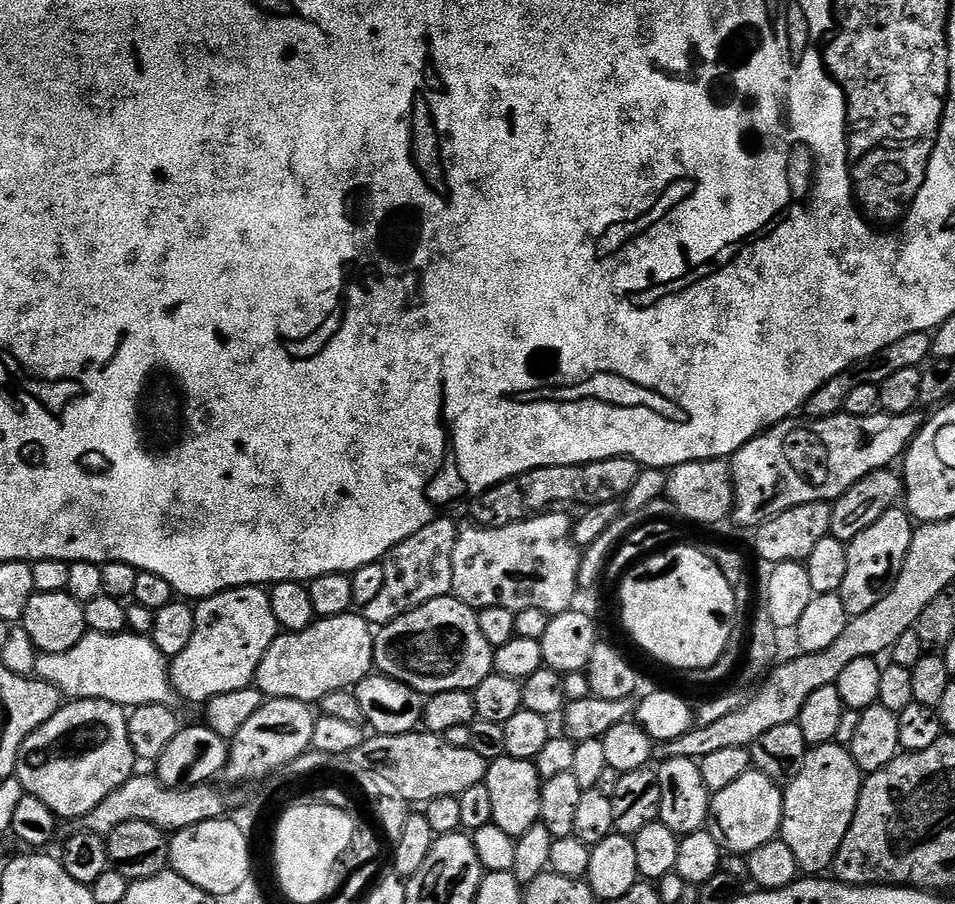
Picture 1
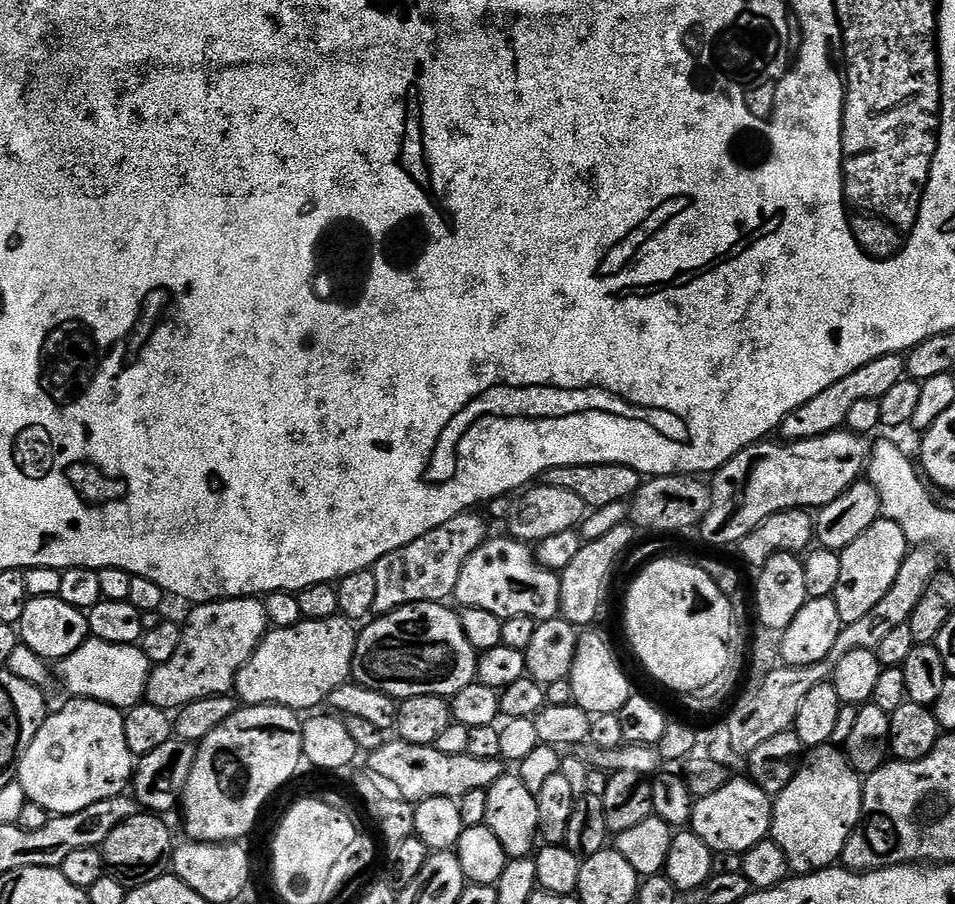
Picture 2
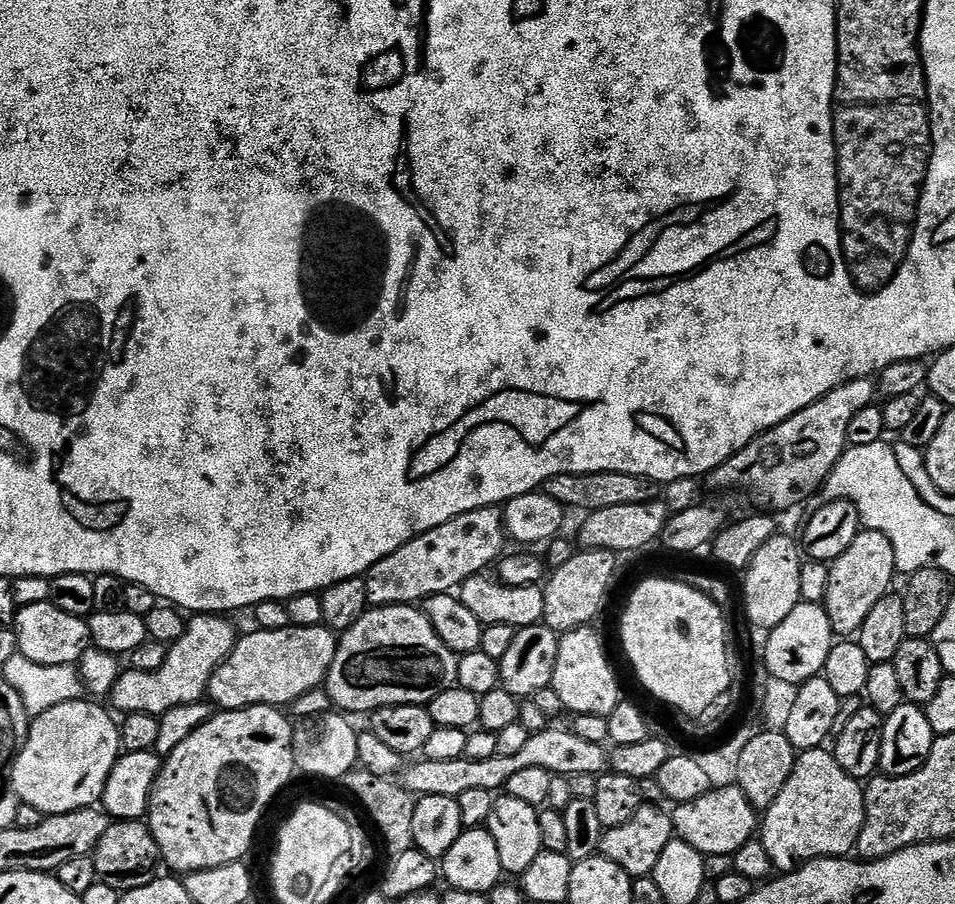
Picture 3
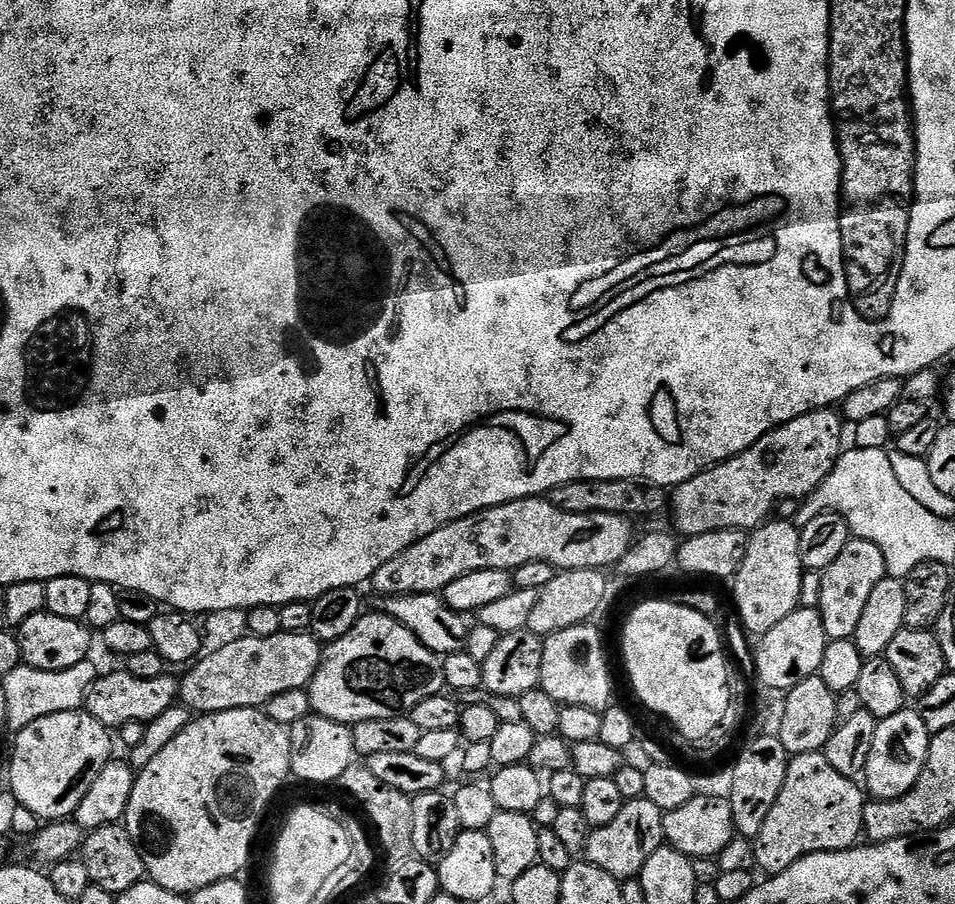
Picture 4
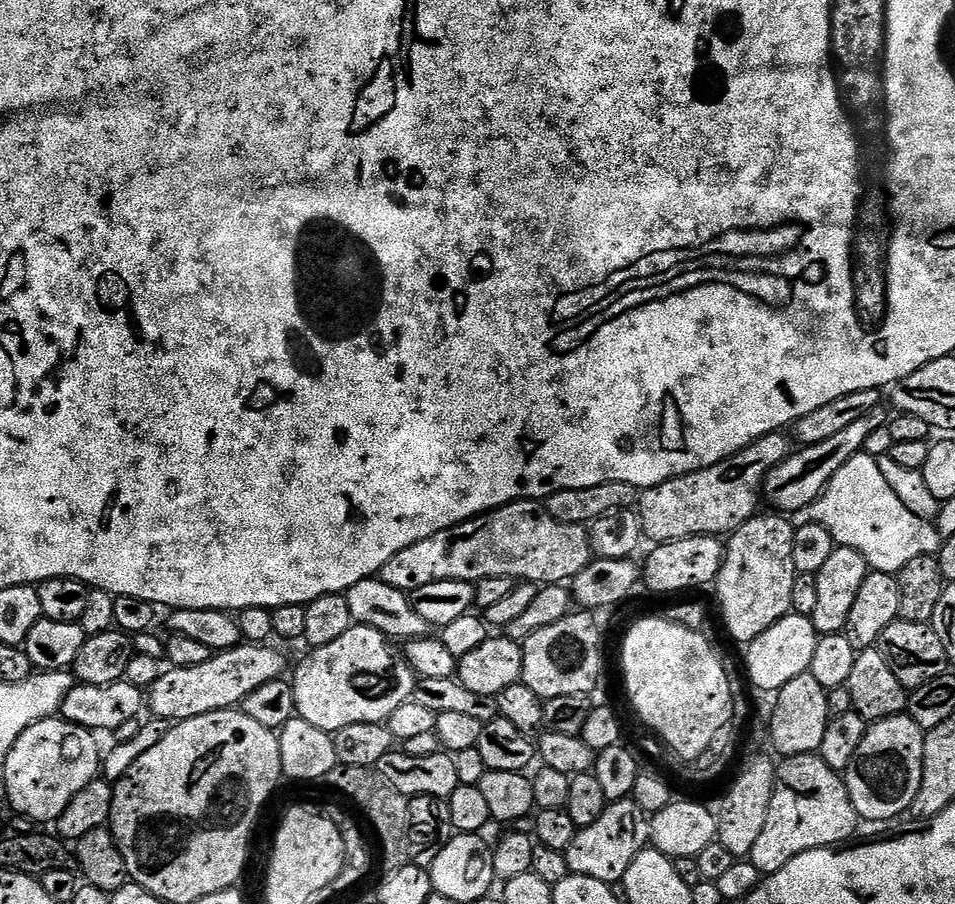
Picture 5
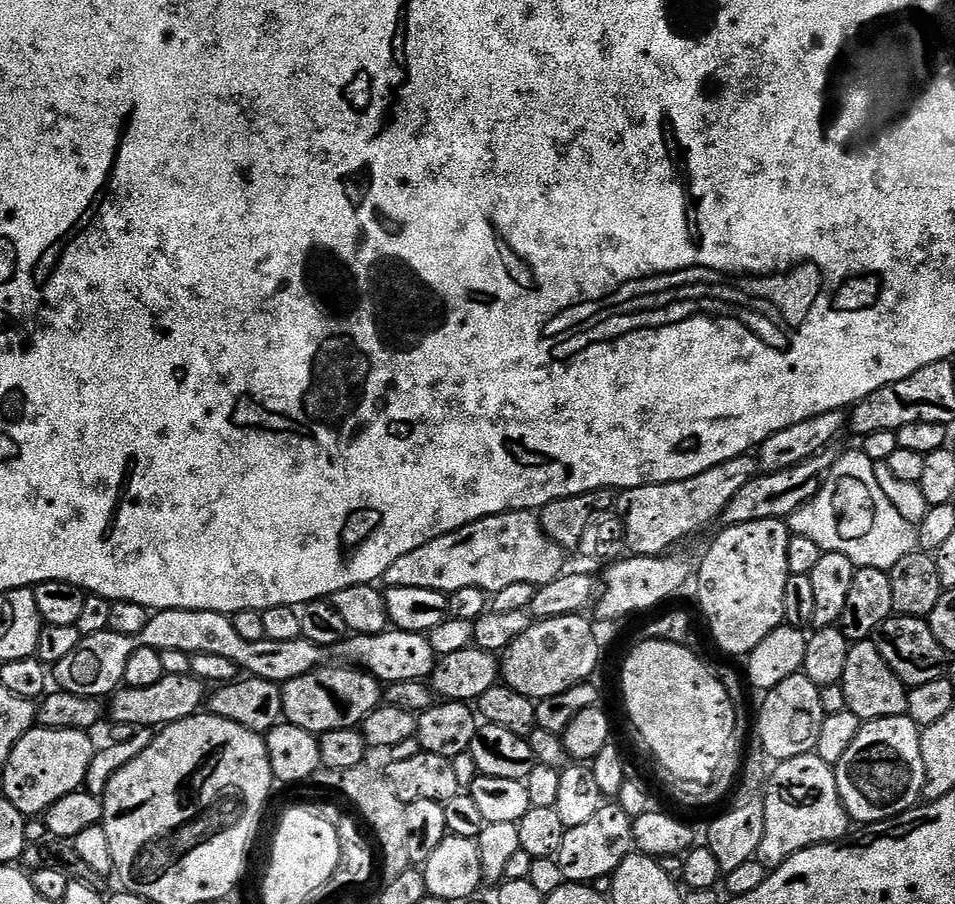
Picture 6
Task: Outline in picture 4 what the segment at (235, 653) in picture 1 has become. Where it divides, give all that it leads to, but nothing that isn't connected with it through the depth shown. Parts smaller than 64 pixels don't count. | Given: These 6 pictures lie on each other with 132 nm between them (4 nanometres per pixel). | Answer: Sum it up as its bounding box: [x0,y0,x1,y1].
[83,670,178,730]

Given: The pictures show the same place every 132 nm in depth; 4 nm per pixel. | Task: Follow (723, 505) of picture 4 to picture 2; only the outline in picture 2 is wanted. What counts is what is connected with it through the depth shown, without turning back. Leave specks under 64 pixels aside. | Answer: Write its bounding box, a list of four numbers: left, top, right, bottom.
[778,355,906,442]

